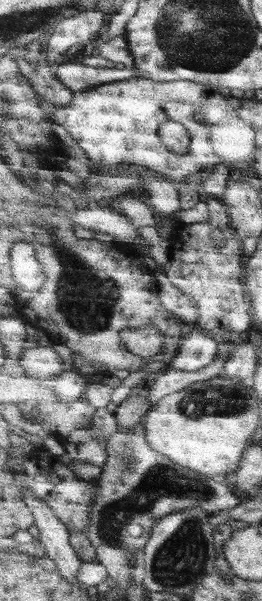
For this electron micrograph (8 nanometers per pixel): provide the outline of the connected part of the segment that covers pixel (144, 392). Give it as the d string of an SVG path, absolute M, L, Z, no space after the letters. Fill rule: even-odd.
M151 378L130 389L130 394L114 411L119 431L134 431L135 427L145 419L151 409L149 402Z

